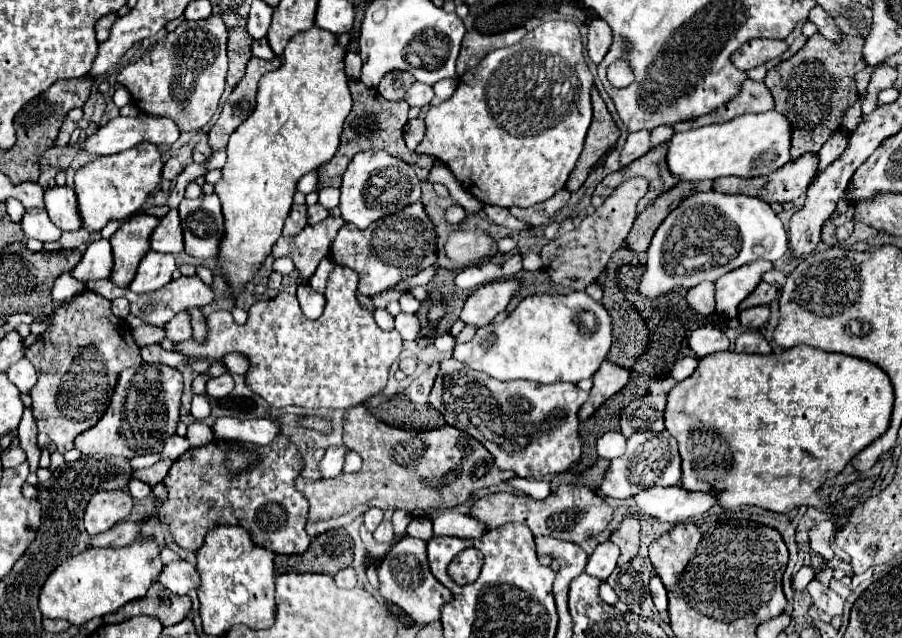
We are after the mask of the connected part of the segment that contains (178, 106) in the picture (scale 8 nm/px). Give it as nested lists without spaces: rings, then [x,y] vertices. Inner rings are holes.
[[[210,15],[204,21],[182,21],[172,33],[166,33],[162,39],[150,45],[150,49],[134,63],[126,65],[118,73],[118,83],[124,85],[130,95],[132,103],[148,115],[170,115],[180,127],[180,131],[194,131],[204,127],[212,115],[216,113],[220,95],[224,91],[226,83],[226,71],[228,71],[228,59],[226,59],[226,25],[218,15]]]

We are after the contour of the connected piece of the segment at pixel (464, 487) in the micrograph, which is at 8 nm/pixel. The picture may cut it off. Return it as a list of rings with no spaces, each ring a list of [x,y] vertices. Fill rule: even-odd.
[[[364,405],[350,407],[346,411],[344,443],[362,457],[362,469],[358,473],[352,473],[352,475],[344,473],[334,479],[320,479],[320,481],[310,481],[306,477],[296,479],[298,491],[310,503],[310,515],[308,515],[308,523],[306,523],[306,531],[310,537],[326,533],[330,529],[346,527],[348,523],[352,523],[356,517],[360,517],[370,507],[392,509],[392,511],[406,509],[408,513],[414,513],[414,511],[430,513],[430,511],[452,509],[456,505],[466,503],[478,489],[492,487],[498,481],[506,481],[506,479],[514,477],[512,471],[496,473],[490,453],[476,439],[470,439],[470,435],[466,435],[464,431],[458,431],[450,425],[444,425],[442,429],[434,429],[434,431],[420,431],[420,433],[396,429],[396,427],[390,427],[390,425],[378,421],[374,415],[370,415],[370,411]],[[406,455],[420,455],[420,457],[414,461],[414,465],[406,465]],[[432,479],[438,479],[438,487],[430,487]]]

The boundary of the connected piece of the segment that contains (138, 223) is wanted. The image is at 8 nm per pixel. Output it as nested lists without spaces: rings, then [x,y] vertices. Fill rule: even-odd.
[[[138,215],[126,221],[110,239],[114,253],[114,267],[110,273],[110,281],[118,287],[128,287],[136,275],[136,267],[142,257],[150,251],[148,237],[152,229],[158,225],[156,217]]]

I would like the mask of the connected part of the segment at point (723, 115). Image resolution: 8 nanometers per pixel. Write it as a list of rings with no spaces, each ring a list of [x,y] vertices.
[[[746,79],[740,93],[732,101],[728,101],[726,105],[714,109],[708,115],[698,117],[698,119],[676,123],[674,131],[682,133],[682,131],[696,129],[696,127],[702,127],[702,125],[722,123],[722,121],[734,119],[734,117],[744,115],[744,113],[764,113],[764,111],[770,111],[770,109],[774,109],[774,99],[772,99],[772,93],[766,89],[766,85]]]

